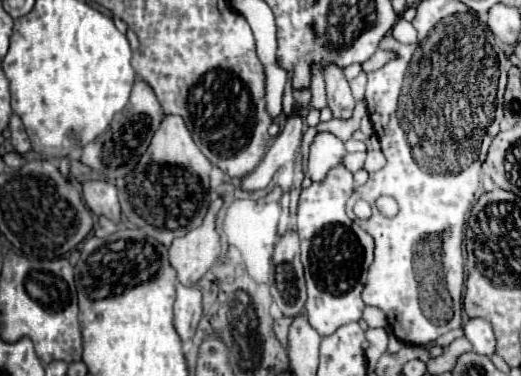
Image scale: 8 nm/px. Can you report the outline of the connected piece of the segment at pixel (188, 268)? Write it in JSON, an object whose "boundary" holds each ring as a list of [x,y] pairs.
{"boundary":[[[222,196],[214,198],[202,226],[190,230],[170,246],[170,264],[176,268],[178,282],[184,286],[196,284],[222,256],[220,234],[216,230],[216,216],[222,204]]]}

